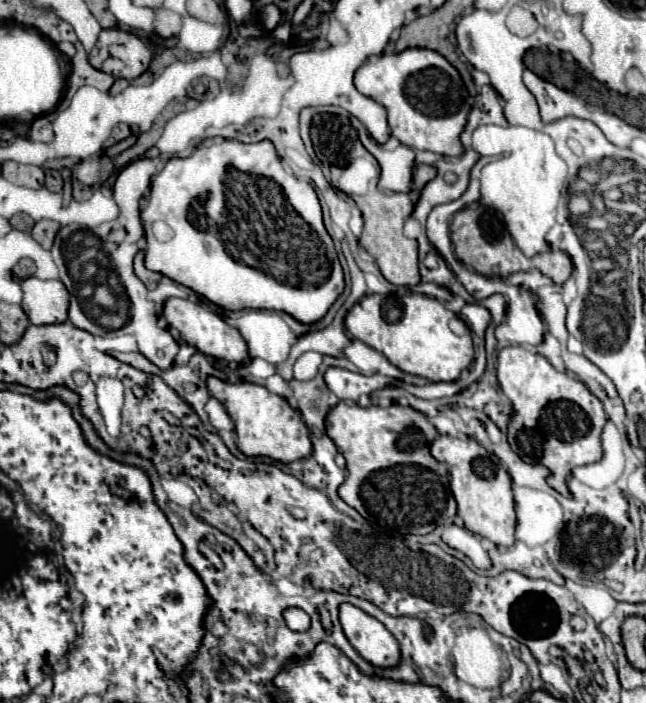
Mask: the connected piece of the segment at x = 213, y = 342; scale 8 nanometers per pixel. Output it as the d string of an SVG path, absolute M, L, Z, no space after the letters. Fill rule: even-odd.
M168 298L164 302L164 318L172 328L176 328L184 336L188 344L196 346L200 352L208 356L214 356L218 360L228 360L228 362L244 362L248 358L248 346L242 334L238 332L238 328L226 324L218 314L206 310L196 302L182 300L182 298Z

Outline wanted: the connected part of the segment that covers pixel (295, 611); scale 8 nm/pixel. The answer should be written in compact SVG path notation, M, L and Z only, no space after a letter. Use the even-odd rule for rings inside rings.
M288 608L284 612L284 618L286 618L286 624L290 630L296 630L296 632L306 632L310 628L310 618L308 614L304 614L304 610L300 608Z

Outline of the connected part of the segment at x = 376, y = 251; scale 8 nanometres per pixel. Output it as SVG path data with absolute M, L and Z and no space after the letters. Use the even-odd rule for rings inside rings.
M420 164L414 170L416 190L412 190L412 196L410 194L386 196L380 190L372 190L372 194L364 194L364 198L354 198L358 208L362 210L362 216L364 216L364 230L362 230L362 236L360 236L360 246L366 248L374 256L374 260L380 266L382 276L396 286L416 286L416 284L420 284L418 242L412 240L412 238L406 238L404 232L402 232L402 226L414 212L416 198L420 196L420 188L424 188L434 176L436 176L434 166Z

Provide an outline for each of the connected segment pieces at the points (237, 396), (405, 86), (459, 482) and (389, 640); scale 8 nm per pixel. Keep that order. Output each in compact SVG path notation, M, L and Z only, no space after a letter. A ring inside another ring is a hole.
M208 378L208 392L220 400L234 420L236 430L236 446L246 456L268 456L282 464L290 464L294 460L308 458L312 454L312 442L308 428L300 414L286 402L286 398L270 392L266 386L252 382L224 382L220 378Z
M408 48L400 54L382 54L362 64L354 74L358 92L382 104L388 112L388 124L394 138L414 150L430 150L444 156L460 156L460 132L470 114L470 94L458 70L438 52L426 48ZM442 74L442 100L440 100Z
M438 436L432 442L430 452L438 462L444 462L448 466L450 488L456 498L458 516L464 520L464 526L498 546L512 546L516 512L512 498L512 480L504 464L472 438L458 440L450 436Z
M344 602L340 604L340 624L346 638L360 652L360 656L368 658L368 662L374 666L384 668L392 666L392 662L400 662L400 648L396 646L396 638L392 638L386 626L374 616L366 614L350 602Z

